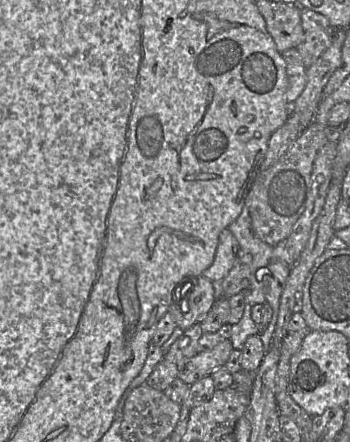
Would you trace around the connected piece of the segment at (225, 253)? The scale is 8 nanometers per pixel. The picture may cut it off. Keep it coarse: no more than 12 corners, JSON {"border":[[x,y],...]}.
{"border":[[219,235],[212,264],[201,276],[219,283],[233,267],[239,244]]}

